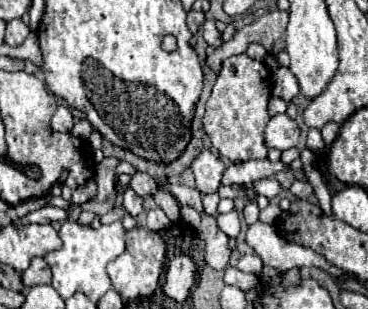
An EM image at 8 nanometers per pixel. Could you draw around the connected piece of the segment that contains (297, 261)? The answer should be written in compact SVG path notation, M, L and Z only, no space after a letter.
M253 223L247 229L247 245L263 259L265 265L275 267L279 271L289 271L293 267L319 267L329 271L335 277L343 277L345 273L337 267L331 267L321 255L307 247L299 247L287 239L283 239L273 225Z

